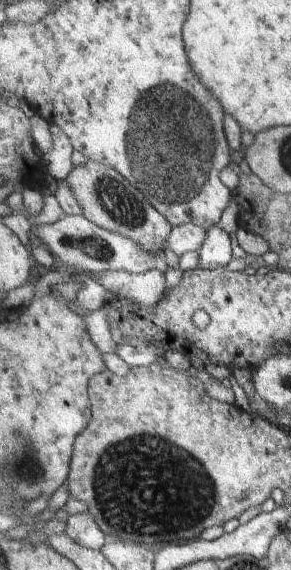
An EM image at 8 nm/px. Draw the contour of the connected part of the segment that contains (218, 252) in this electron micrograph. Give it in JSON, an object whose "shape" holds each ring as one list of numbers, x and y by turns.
{"shape":[[211,228,207,231,207,238,199,250,200,261,196,269,216,270,224,269,232,261,232,239,224,229]]}

